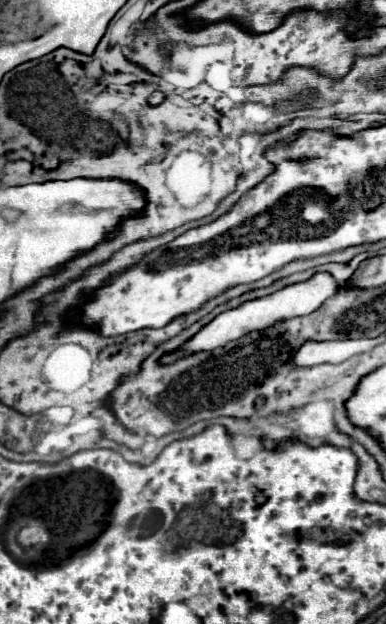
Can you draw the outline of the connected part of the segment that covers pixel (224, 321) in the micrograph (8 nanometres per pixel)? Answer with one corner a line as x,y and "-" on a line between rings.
327,272
315,274
315,276
313,276
311,280
307,280
307,282
287,286
287,288
283,288
283,290
279,290
279,292
267,296
267,298
259,298
259,300
253,300
253,302
243,304
243,306
237,308
237,310
229,310
229,312
219,314
219,316
217,316
209,326
205,326
193,340
189,340
179,352
163,356
161,362
163,362
163,364
169,364
169,360
177,360
177,356
187,356
189,352
213,350
213,348
225,346
225,344
231,342
231,340
241,338
241,336
247,334
247,332
261,330
261,328
269,328
269,326
273,326
275,322
281,322
281,320
287,320
287,318
311,314
311,312
317,310
329,296
333,296
337,290
339,290
339,286
337,286
337,282
333,280
331,274
327,274

